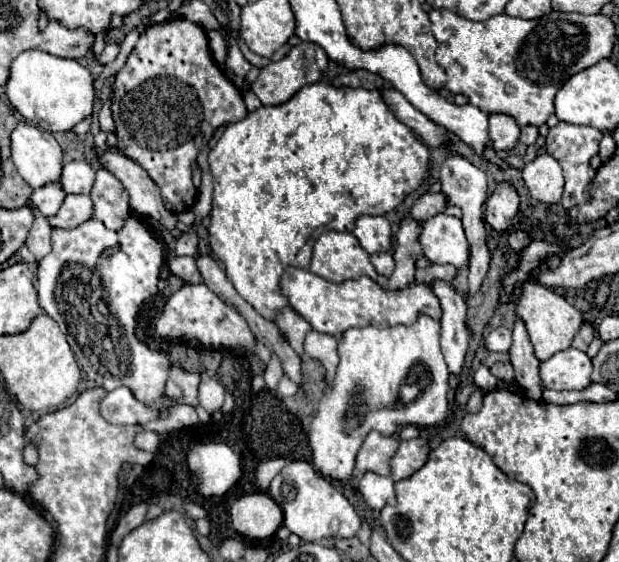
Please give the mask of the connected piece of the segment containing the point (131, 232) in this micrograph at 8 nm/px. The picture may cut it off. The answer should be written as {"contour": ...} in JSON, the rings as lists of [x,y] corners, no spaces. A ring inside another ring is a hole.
{"contour":[[[129,217],[129,221],[119,233],[109,231],[103,223],[91,219],[75,229],[53,229],[51,243],[53,251],[39,263],[37,269],[37,291],[41,309],[61,325],[79,365],[85,369],[87,377],[95,381],[95,385],[103,387],[105,391],[113,391],[125,385],[131,389],[135,399],[147,403],[147,407],[155,407],[161,419],[167,417],[173,409],[169,403],[163,401],[171,361],[165,353],[151,351],[135,335],[135,315],[139,311],[139,305],[147,297],[153,297],[157,293],[157,281],[164,265],[163,247],[135,217]],[[109,245],[121,245],[121,251],[107,259],[101,253]]]}

